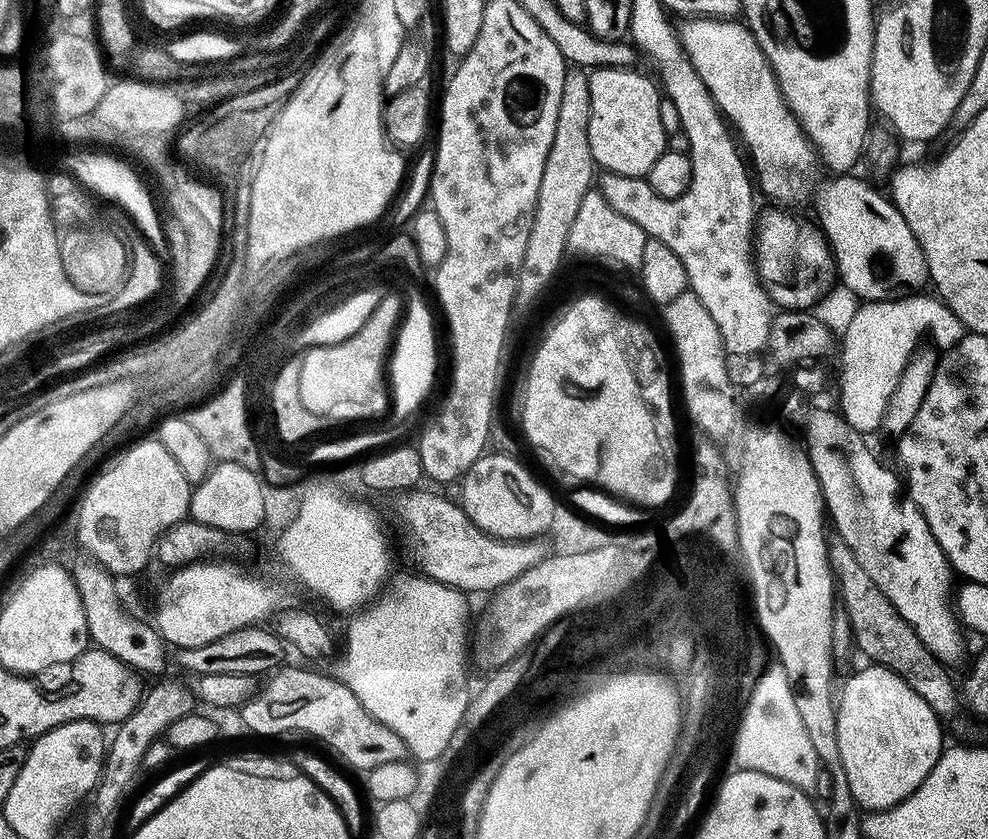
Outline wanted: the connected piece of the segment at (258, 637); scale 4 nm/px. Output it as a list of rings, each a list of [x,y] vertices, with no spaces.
[[[249,626],[239,628],[230,634],[222,634],[222,638],[214,638],[214,642],[206,642],[206,646],[197,648],[176,648],[171,653],[170,660],[180,668],[186,668],[190,672],[196,672],[197,677],[210,674],[234,674],[252,675],[259,677],[263,674],[271,673],[281,667],[286,651],[286,645],[275,631],[268,626]]]

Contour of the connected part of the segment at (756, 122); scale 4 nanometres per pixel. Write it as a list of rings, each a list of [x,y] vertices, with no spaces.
[[[688,18],[683,22],[684,25],[679,25],[678,35],[684,52],[690,58],[694,70],[698,70],[698,78],[702,78],[702,82],[710,90],[714,102],[720,107],[721,113],[734,129],[739,143],[743,145],[746,152],[748,147],[747,155],[758,177],[759,191],[761,188],[769,196],[769,201],[779,202],[784,206],[793,206],[792,204],[798,203],[799,200],[807,201],[810,196],[810,184],[804,181],[804,176],[810,175],[815,168],[818,168],[816,150],[788,108],[784,95],[780,92],[776,75],[772,73],[770,62],[758,46],[752,29],[747,23],[736,18]]]

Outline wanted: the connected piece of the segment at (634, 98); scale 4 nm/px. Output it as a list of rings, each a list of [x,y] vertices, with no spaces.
[[[593,68],[587,73],[590,90],[589,144],[591,159],[601,164],[604,172],[613,172],[619,176],[647,177],[650,166],[666,150],[666,134],[662,130],[662,117],[658,115],[658,106],[662,99],[657,81],[630,68]]]

